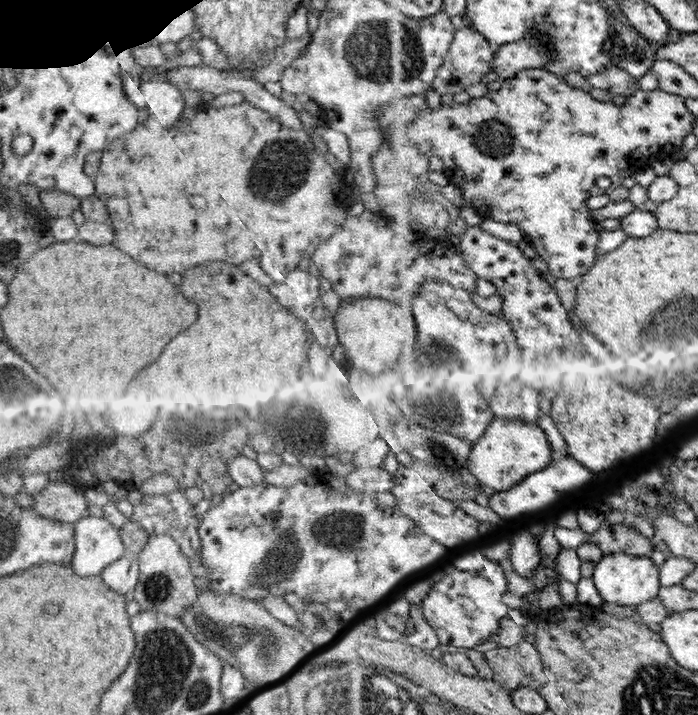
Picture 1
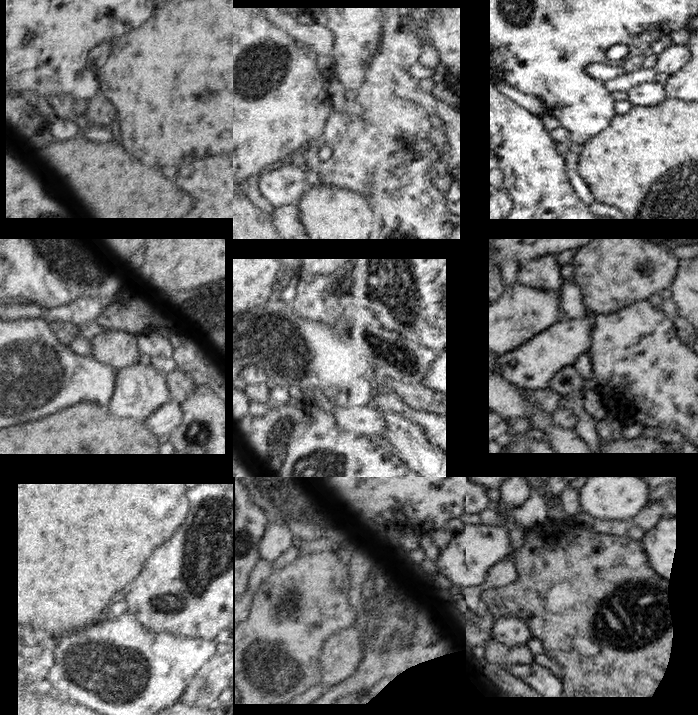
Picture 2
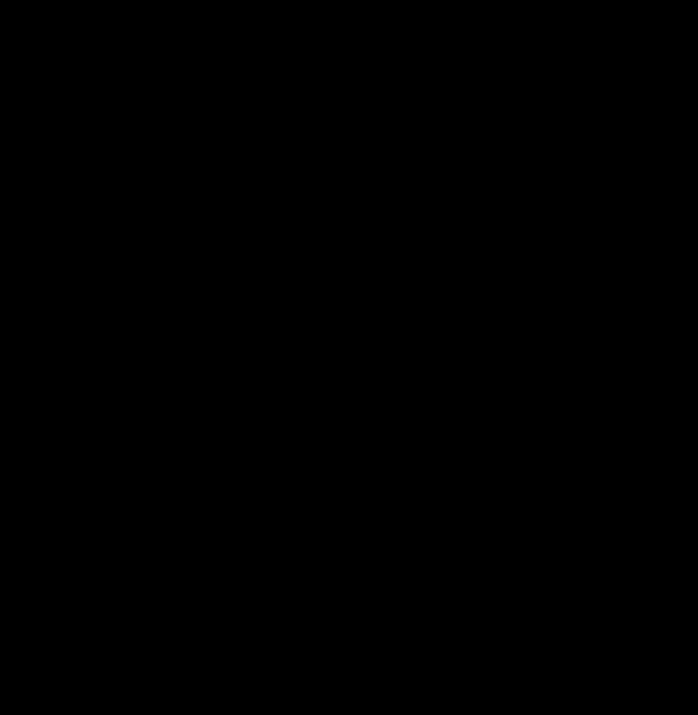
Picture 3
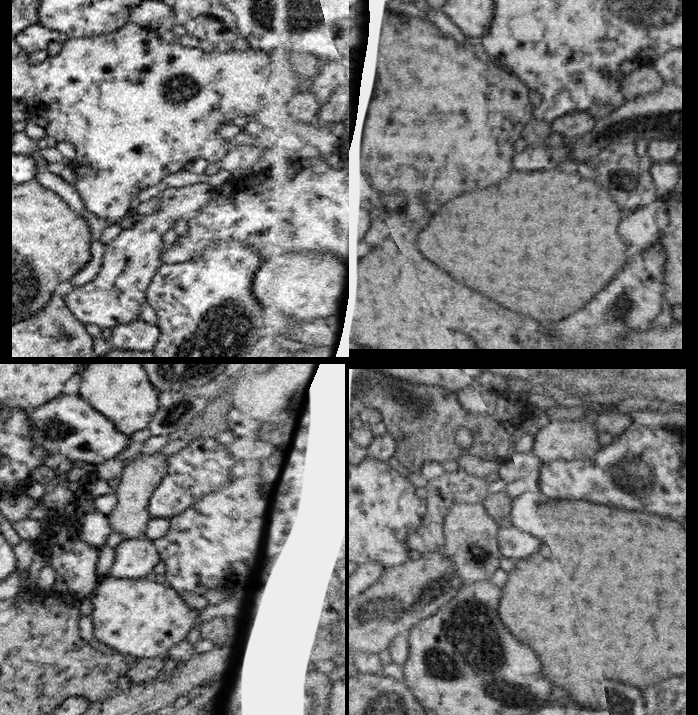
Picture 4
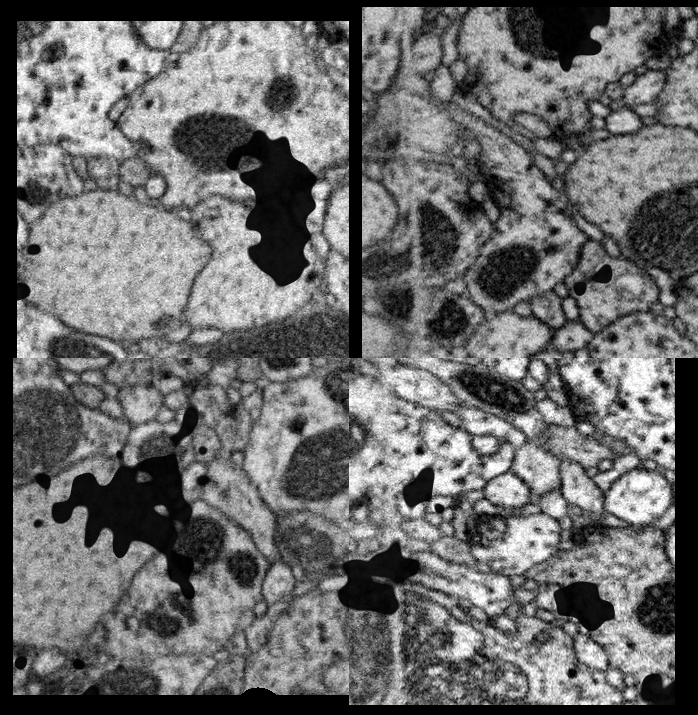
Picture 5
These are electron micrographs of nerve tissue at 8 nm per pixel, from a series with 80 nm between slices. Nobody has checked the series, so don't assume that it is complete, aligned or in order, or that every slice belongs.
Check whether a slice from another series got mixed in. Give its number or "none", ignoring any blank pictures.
none

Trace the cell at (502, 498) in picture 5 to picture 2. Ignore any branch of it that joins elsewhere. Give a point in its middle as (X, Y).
(466, 496)

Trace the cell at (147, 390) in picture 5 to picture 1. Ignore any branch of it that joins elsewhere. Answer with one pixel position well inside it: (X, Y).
(57, 501)

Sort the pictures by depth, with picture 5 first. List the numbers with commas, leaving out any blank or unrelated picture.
5, 2, 1, 4

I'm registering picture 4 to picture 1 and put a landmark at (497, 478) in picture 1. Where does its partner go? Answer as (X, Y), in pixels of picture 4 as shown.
(140, 419)

